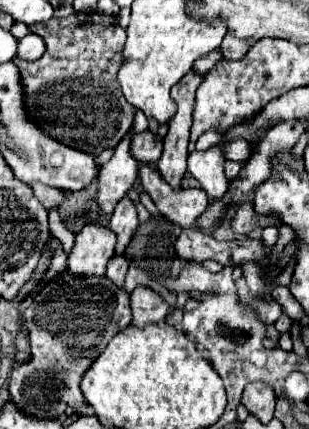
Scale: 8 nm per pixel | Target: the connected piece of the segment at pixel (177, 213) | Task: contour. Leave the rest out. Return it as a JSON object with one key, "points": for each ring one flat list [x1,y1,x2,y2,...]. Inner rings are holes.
{"points":[[141,166,139,182,167,220,179,228,197,228,197,220,207,208,207,196,201,188,181,188,181,192,173,192,151,166]]}

